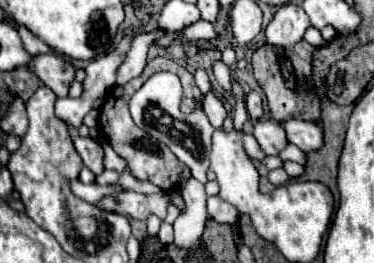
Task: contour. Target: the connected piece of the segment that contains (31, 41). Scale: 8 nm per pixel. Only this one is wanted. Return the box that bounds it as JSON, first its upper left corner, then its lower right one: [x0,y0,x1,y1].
[18,28,52,54]

